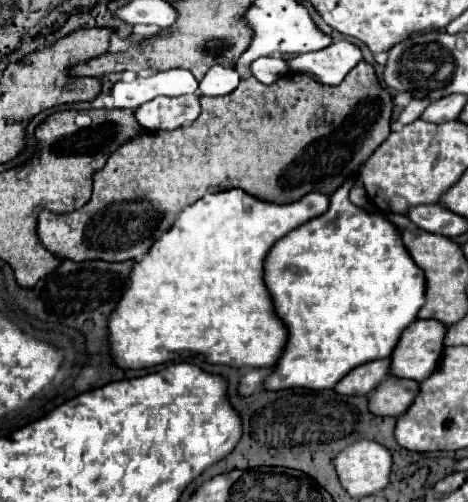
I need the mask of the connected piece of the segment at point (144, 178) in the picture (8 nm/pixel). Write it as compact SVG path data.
M360 62L354 70L350 70L350 74L342 80L342 84L338 86L326 86L320 82L314 82L314 78L310 78L308 74L298 74L298 72L288 72L282 78L278 78L274 84L266 86L262 82L258 82L256 78L248 78L242 80L238 84L238 88L226 96L200 96L200 106L202 112L200 116L190 124L190 126L182 126L176 130L164 130L164 132L144 132L140 138L126 142L126 146L120 146L114 154L110 154L106 166L94 174L94 192L90 202L80 208L74 210L72 214L52 214L52 212L42 212L38 216L38 236L42 240L42 244L56 256L60 258L70 258L76 262L82 260L108 260L108 262L122 262L122 260L142 260L152 242L158 240L166 230L170 230L170 226L174 226L174 218L178 216L178 212L190 204L194 204L198 198L202 198L206 192L222 192L228 188L242 188L248 194L268 200L268 202L294 202L298 198L302 198L308 192L322 192L322 194L334 194L348 178L356 176L362 168L362 164L370 158L370 154L390 136L390 120L392 120L392 108L394 108L394 96L390 94L390 90L386 90L386 86L380 84L376 70L372 64L368 62Z

